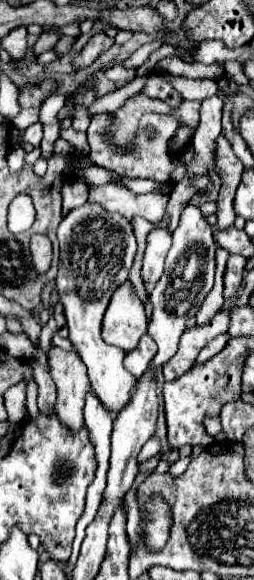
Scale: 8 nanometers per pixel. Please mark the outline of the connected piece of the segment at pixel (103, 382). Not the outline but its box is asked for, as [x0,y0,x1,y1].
[55,203,137,415]

